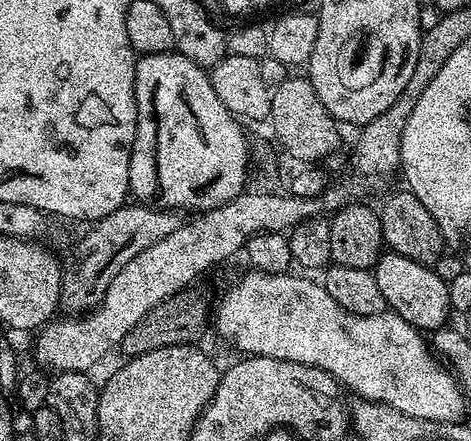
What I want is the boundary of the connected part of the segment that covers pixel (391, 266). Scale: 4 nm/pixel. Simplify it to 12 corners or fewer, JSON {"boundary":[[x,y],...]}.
{"boundary":[[386,250],[371,270],[386,308],[418,331],[450,322],[449,284]]}

